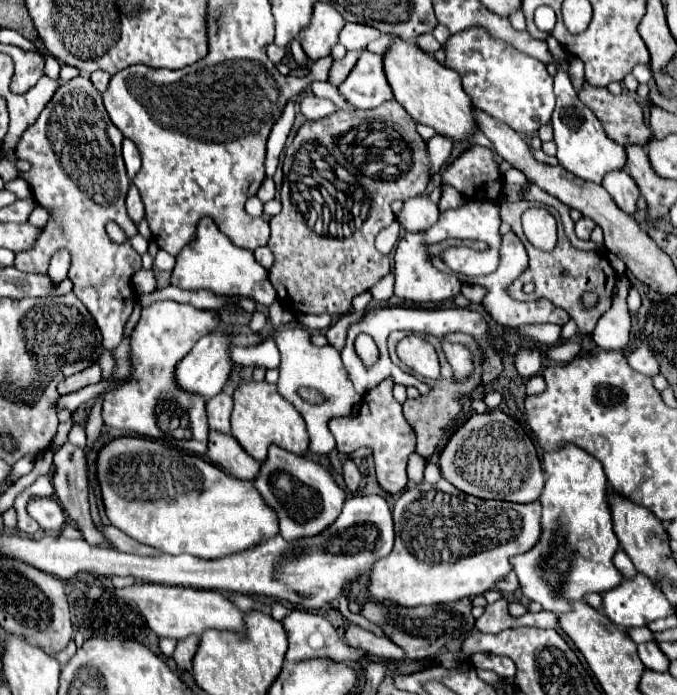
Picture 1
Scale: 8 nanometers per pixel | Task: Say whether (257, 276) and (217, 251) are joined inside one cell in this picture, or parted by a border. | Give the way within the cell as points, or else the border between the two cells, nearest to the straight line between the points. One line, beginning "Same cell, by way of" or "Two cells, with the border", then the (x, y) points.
Same cell, by way of (236, 260)

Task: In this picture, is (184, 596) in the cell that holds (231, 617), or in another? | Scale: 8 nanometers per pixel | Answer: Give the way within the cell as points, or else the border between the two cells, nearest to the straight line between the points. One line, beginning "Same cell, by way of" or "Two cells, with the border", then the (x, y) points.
Same cell, by way of (229, 617)

